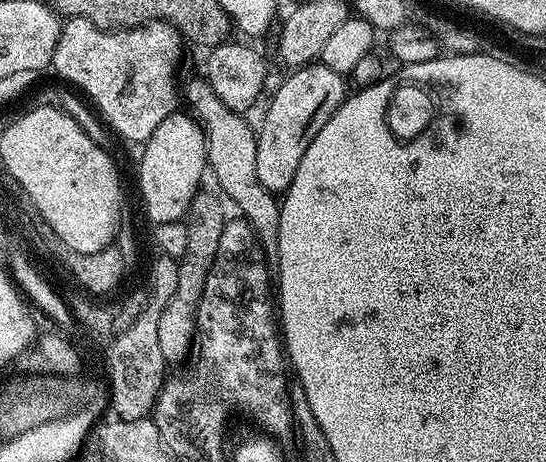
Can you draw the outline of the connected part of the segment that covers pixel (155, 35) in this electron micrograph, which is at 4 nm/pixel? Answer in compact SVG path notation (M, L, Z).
M72 17L60 28L53 69L56 69L65 80L72 81L67 83L76 90L84 89L91 96L90 104L111 129L115 128L127 141L146 143L153 135L153 131L157 131L161 119L165 119L177 109L175 60L179 57L179 43L181 36L178 30L164 21L151 21L137 29L108 31L97 28L84 17Z

